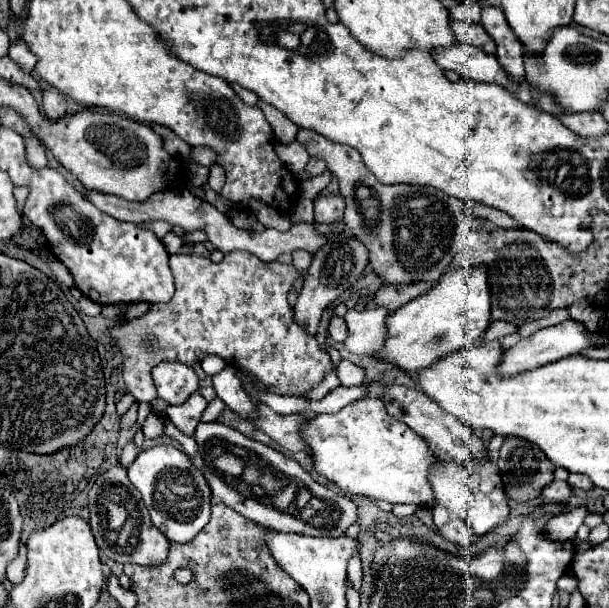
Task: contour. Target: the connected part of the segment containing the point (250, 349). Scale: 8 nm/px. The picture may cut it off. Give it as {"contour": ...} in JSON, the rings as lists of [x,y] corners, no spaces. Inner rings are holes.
{"contour":[[[231,252],[223,258],[223,262],[219,264],[213,264],[209,258],[203,258],[203,256],[185,256],[185,254],[173,254],[169,258],[169,266],[171,266],[171,272],[173,272],[173,278],[175,278],[175,294],[169,302],[165,304],[151,304],[149,312],[139,316],[139,318],[133,318],[133,320],[123,320],[123,324],[115,326],[115,328],[109,328],[107,330],[107,336],[113,340],[113,344],[121,350],[129,350],[125,360],[123,360],[123,380],[125,380],[125,386],[127,386],[127,392],[133,394],[133,398],[137,402],[151,402],[155,400],[155,384],[153,384],[153,378],[151,378],[151,372],[153,368],[157,366],[161,361],[179,361],[189,366],[197,364],[203,360],[203,356],[209,356],[209,354],[215,354],[219,358],[223,358],[225,362],[229,364],[235,364],[239,370],[248,372],[251,377],[244,382],[243,388],[249,396],[257,394],[257,392],[273,392],[273,394],[281,394],[281,396],[305,396],[309,390],[313,390],[317,384],[323,382],[323,378],[333,370],[333,364],[331,364],[331,358],[327,352],[321,350],[321,346],[317,344],[315,336],[307,334],[297,322],[295,322],[295,316],[293,316],[293,308],[289,306],[287,302],[287,290],[291,288],[293,280],[297,278],[297,270],[289,264],[279,264],[279,262],[261,262],[257,256],[251,256],[249,252]]]}

